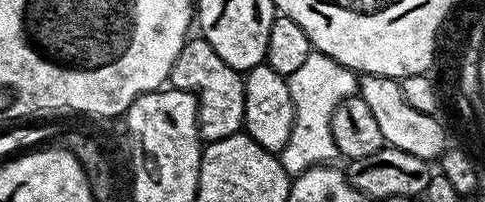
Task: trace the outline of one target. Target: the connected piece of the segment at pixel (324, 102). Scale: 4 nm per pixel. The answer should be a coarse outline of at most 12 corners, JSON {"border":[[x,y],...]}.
{"border":[[313,52],[287,75],[294,128],[278,157],[295,176],[337,161],[330,120],[357,71]]}

